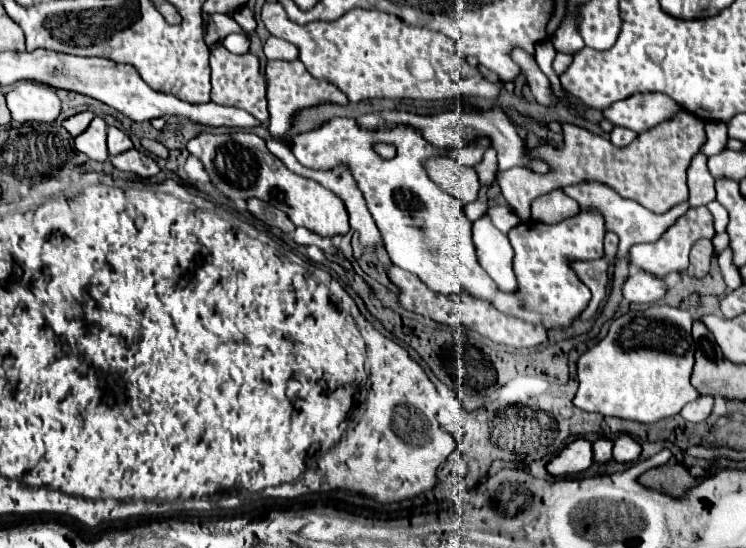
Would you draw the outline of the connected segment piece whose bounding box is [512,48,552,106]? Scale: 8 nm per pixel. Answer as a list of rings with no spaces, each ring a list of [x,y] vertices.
[[[514,48],[512,50],[512,58],[520,64],[522,68],[522,76],[526,78],[534,98],[540,102],[540,104],[552,104],[552,98],[550,98],[550,82],[546,78],[546,74],[538,68],[534,56],[522,52],[522,48]]]

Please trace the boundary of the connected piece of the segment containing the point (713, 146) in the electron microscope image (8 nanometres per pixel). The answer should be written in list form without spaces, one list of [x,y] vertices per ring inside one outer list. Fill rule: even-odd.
[[[706,122],[706,144],[702,146],[702,154],[714,156],[726,148],[728,134],[726,134],[726,124],[718,122]]]

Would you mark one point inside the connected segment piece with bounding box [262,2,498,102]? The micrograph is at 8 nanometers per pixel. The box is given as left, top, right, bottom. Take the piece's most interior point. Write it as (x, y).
(368, 54)

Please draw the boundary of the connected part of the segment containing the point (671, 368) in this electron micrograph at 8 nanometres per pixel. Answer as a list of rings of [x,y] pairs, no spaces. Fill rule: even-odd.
[[[650,304],[634,314],[612,320],[606,338],[584,352],[578,360],[580,388],[574,406],[586,412],[600,412],[644,424],[678,414],[684,404],[700,394],[690,384],[694,366],[694,340],[690,334],[692,316],[682,308]]]

